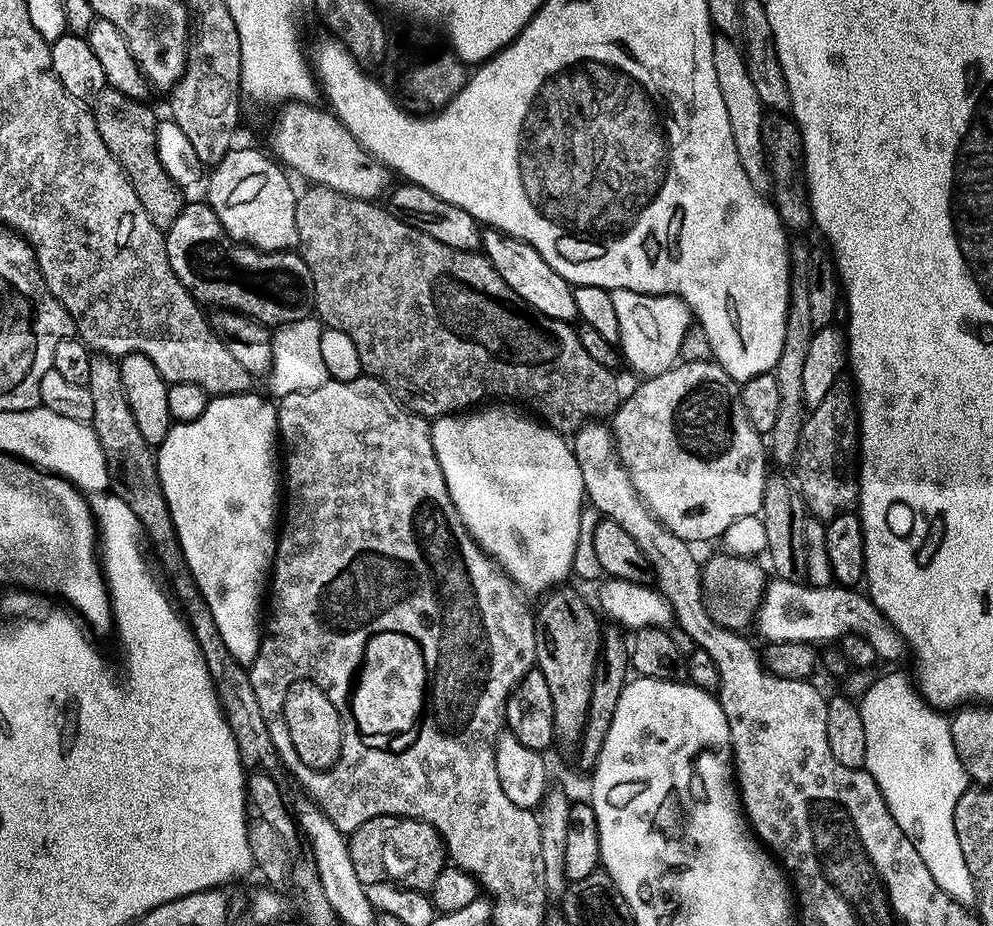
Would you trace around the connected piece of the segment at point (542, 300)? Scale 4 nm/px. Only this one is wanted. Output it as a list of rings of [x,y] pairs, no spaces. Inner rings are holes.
[[[488,230],[483,233],[482,252],[494,270],[502,274],[502,282],[506,282],[506,286],[510,286],[510,290],[514,290],[514,294],[518,294],[518,298],[522,298],[534,310],[555,320],[571,321],[577,315],[573,289],[540,257],[538,250],[534,250],[534,246],[525,240]]]

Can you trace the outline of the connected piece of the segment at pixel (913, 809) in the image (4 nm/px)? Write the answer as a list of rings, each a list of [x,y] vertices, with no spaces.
[[[900,672],[877,675],[864,696],[858,700],[862,727],[866,730],[864,768],[874,778],[894,822],[898,822],[906,838],[910,838],[914,850],[918,850],[922,862],[926,862],[926,870],[930,870],[936,885],[957,904],[968,906],[976,899],[976,887],[970,878],[966,858],[962,858],[958,834],[954,834],[954,806],[958,806],[958,798],[962,798],[962,794],[970,786],[970,781],[954,750],[949,717],[943,711],[928,705],[922,699],[917,685],[909,680]]]

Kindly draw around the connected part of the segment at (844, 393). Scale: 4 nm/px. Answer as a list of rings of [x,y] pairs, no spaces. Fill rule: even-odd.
[[[837,379],[826,391],[826,396],[816,408],[807,413],[798,442],[794,469],[799,491],[806,501],[809,513],[823,521],[838,514],[853,511],[860,498],[858,483],[858,449],[860,446],[860,417],[853,381]]]

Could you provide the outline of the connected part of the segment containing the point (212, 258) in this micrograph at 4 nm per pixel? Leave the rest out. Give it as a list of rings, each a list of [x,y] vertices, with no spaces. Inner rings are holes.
[[[206,202],[185,203],[178,218],[166,230],[164,245],[174,274],[180,279],[182,286],[186,286],[188,293],[201,305],[230,308],[269,326],[292,324],[296,320],[313,315],[316,307],[314,278],[310,274],[310,266],[306,266],[299,251],[262,252],[259,248],[251,248],[249,244],[239,244],[237,240],[232,239],[222,226],[218,214],[214,214],[214,210]],[[264,268],[276,268],[276,272],[270,273],[264,280]]]

